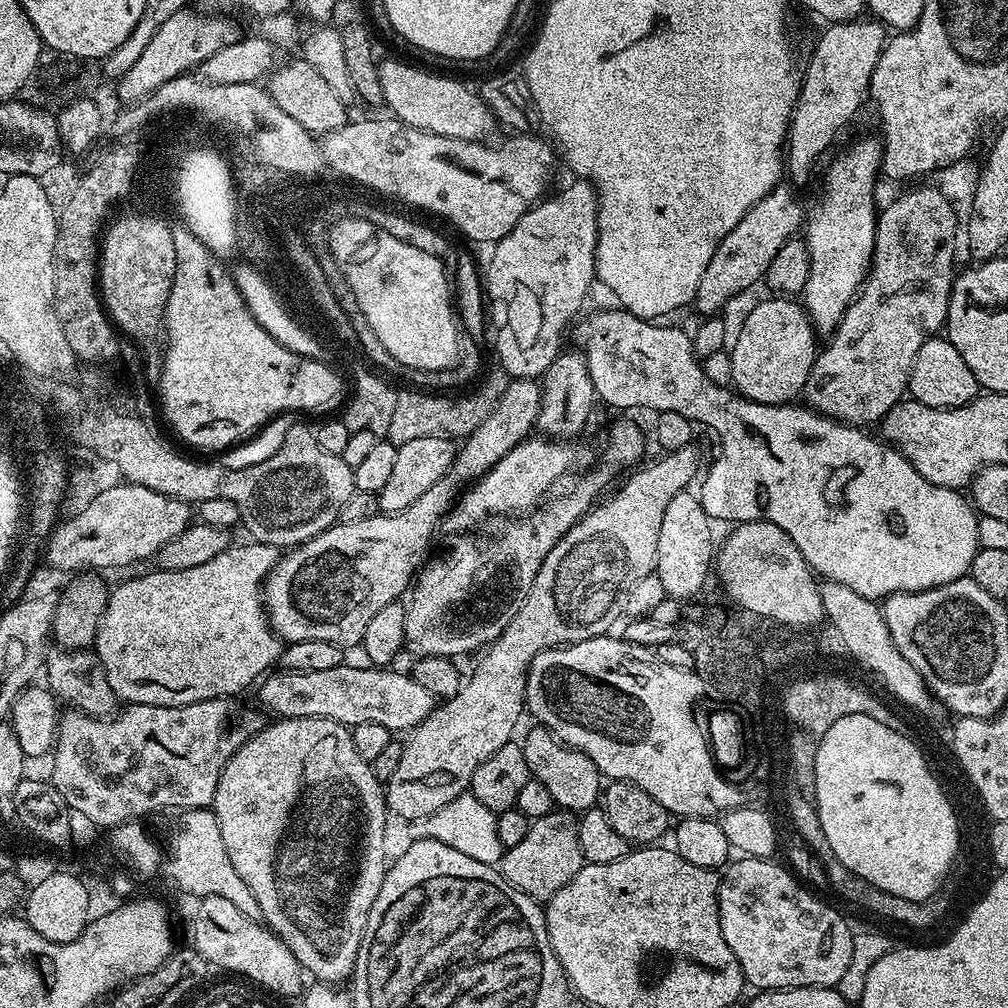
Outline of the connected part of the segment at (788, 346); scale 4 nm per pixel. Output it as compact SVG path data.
M772 298L776 300L764 300L761 304L756 304L748 312L748 317L740 324L740 333L735 333L734 339L730 344L730 355L732 358L732 379L731 383L734 385L735 391L739 392L741 396L745 396L748 400L753 400L759 404L787 404L795 401L801 395L808 381L810 370L816 361L816 353L818 351L818 333L812 326L812 320L809 318L807 312L804 310L803 303L797 302L792 298Z

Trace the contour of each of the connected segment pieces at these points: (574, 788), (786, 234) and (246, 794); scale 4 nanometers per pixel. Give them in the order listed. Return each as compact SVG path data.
M532 726L527 732L521 748L529 775L550 791L557 807L565 811L583 812L597 805L602 794L602 777L588 755L560 743L548 729L539 726Z
M777 186L773 188L766 198L759 200L722 238L718 250L714 250L714 258L710 258L710 266L702 274L702 278L696 287L696 298L694 308L704 312L700 314L716 314L724 308L739 292L744 292L747 288L752 288L756 283L763 281L768 275L770 262L774 262L774 254L782 250L782 246L787 240L793 239L796 232L801 231L806 220L806 208L796 201L796 196L791 192L791 187Z
M317 716L280 718L272 723L256 736L250 737L232 755L230 762L226 762L222 770L222 778L218 778L218 790L214 794L210 808L216 814L218 830L222 830L222 842L226 846L226 854L230 854L230 862L234 862L234 870L238 870L238 878L242 878L242 882L246 882L246 886L254 890L254 898L258 898L258 908L263 923L276 933L277 938L288 947L290 954L294 954L301 969L309 977L326 984L339 985L351 977L352 969L356 966L356 955L360 949L362 934L370 918L370 906L374 906L374 898L378 898L378 890L382 890L386 871L384 827L387 826L388 820L390 821L386 788L381 780L374 778L371 763L360 757L358 750L354 750L354 738L349 725Z

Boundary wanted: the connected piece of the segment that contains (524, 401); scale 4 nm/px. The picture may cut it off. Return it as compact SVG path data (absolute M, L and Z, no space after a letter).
M509 379L506 394L502 394L498 406L490 410L490 418L486 418L478 430L463 437L448 473L438 478L438 482L434 482L434 486L430 486L430 490L420 495L410 507L401 512L362 518L362 522L337 522L314 539L285 551L265 578L262 589L264 610L268 613L272 631L288 644L307 640L334 642L345 650L351 650L355 644L356 647L363 645L366 626L370 626L374 614L378 614L382 606L397 603L401 599L400 595L409 591L414 573L425 561L424 554L432 542L436 527L439 529L443 525L445 516L452 511L452 505L456 503L465 485L479 480L495 464L502 462L502 458L506 458L514 446L529 439L536 428L539 413L540 384L536 380Z

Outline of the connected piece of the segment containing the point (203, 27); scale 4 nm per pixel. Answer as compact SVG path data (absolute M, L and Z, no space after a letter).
M191 7L178 10L178 14L166 18L166 22L162 22L162 26L158 26L154 38L150 38L150 43L146 45L142 58L138 58L138 62L134 62L134 66L130 66L127 74L119 77L117 84L120 85L117 86L116 92L122 99L132 100L130 102L144 101L164 82L199 69L200 64L206 62L206 58L210 58L210 54L214 54L217 50L222 50L222 46L230 46L242 38L242 31L240 32L239 26L232 21L235 19L224 14L203 16L200 12L192 11Z

